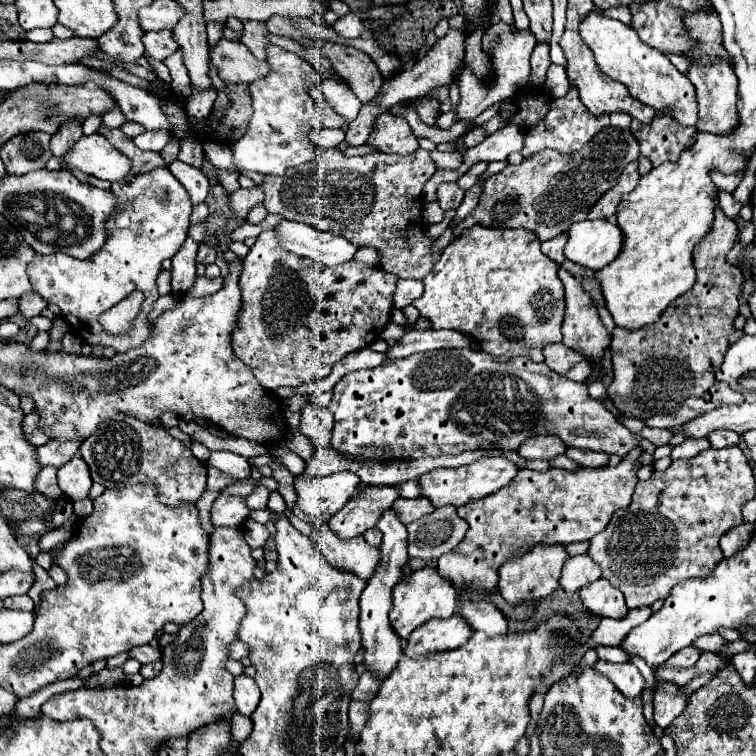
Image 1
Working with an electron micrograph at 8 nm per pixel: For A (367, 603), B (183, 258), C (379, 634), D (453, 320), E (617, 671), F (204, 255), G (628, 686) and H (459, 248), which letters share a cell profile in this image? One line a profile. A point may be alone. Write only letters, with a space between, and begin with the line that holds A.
A C
B
D H
E G
F

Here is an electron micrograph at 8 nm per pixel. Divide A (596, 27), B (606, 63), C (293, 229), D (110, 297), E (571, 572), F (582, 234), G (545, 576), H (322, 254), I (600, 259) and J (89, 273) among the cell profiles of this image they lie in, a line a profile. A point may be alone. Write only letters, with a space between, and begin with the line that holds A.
A B
C H
D J
E
F I
G

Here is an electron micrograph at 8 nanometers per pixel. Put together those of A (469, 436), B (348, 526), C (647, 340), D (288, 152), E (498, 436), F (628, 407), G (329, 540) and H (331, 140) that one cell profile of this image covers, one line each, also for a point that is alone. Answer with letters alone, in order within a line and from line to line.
A E
B
C F
D
G
H

